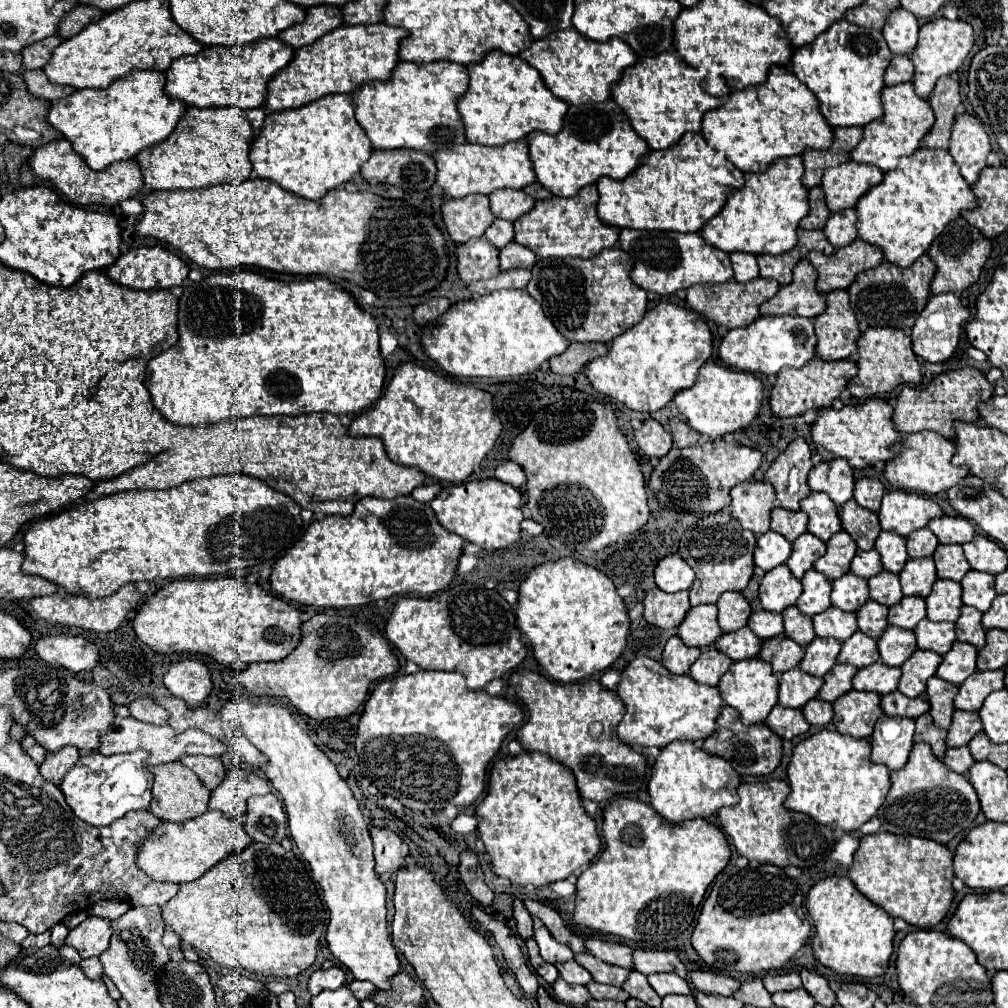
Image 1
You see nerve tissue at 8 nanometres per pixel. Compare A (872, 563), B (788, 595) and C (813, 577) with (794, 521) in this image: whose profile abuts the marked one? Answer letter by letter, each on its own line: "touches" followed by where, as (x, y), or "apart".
A: apart
B: apart
C: apart

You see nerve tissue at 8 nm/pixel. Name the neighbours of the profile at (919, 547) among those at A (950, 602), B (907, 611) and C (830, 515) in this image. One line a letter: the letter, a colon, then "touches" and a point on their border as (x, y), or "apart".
A: apart
B: apart
C: apart

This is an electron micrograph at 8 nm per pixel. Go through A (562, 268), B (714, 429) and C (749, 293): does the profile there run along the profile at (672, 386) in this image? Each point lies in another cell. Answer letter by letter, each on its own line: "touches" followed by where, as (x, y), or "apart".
A: touches (629, 328)
B: touches (695, 380)
C: touches (697, 312)

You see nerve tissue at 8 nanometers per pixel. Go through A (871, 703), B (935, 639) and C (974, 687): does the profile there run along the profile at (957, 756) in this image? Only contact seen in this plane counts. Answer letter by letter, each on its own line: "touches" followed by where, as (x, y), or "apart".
A: apart
B: apart
C: apart

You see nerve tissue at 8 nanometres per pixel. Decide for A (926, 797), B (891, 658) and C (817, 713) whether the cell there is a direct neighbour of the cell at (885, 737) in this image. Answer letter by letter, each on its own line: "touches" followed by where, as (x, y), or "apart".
A: touches (906, 761)
B: apart
C: apart

